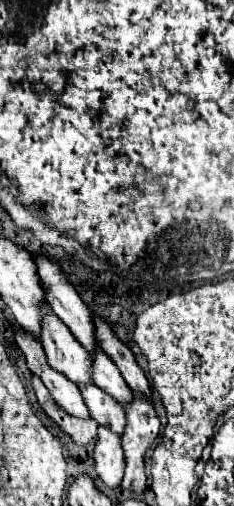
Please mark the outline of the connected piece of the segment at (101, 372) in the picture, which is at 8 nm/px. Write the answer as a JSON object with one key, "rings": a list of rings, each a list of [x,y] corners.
{"rings":[[[98,350],[92,356],[92,360],[94,360],[94,384],[100,386],[100,390],[104,390],[106,394],[110,394],[122,408],[128,406],[128,400],[132,400],[132,392],[126,386],[116,364],[102,350]]]}

